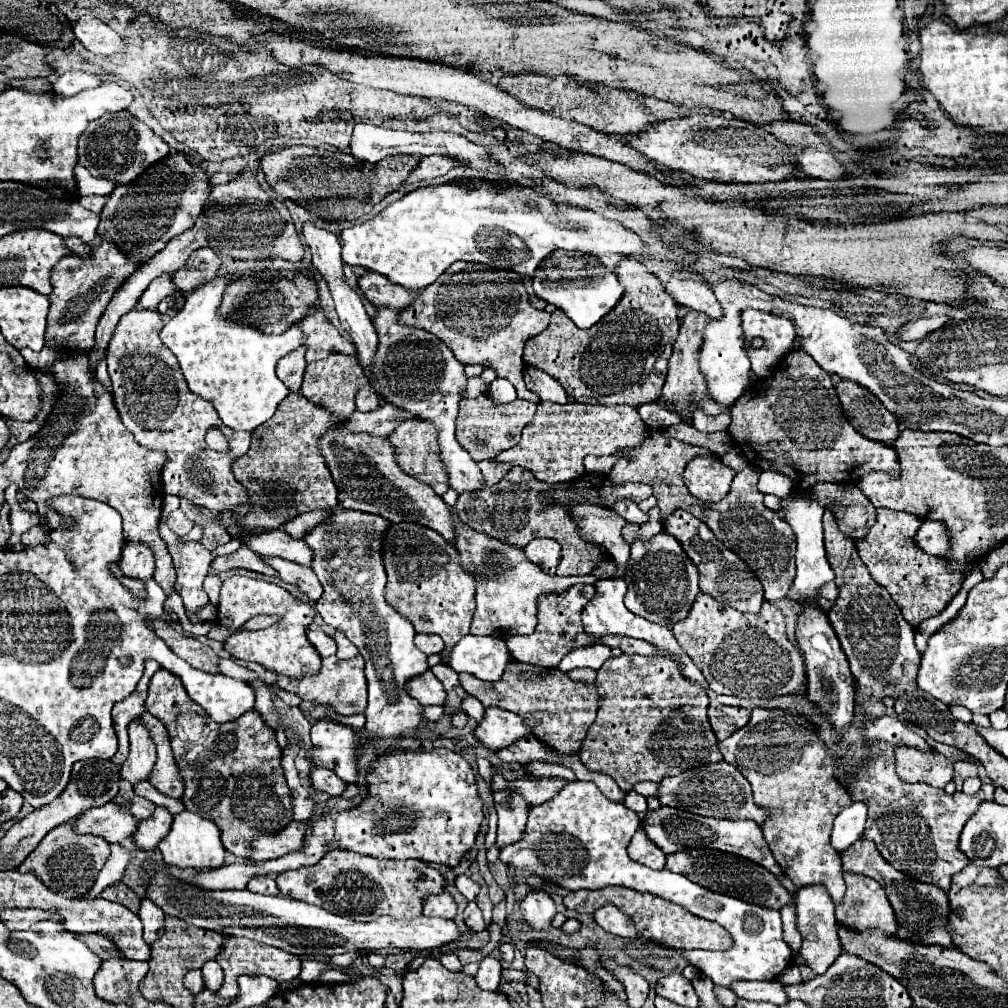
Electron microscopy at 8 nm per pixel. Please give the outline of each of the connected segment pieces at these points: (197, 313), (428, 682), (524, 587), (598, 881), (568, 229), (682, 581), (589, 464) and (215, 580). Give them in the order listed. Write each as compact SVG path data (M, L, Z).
M254 272L254 274L238 274L238 276L214 276L214 278L210 278L210 282L200 282L198 288L194 288L190 292L190 296L186 298L186 304L180 310L180 314L176 314L160 332L162 342L178 358L184 378L188 382L188 388L192 392L200 394L202 398L210 400L214 404L214 408L218 410L224 426L234 428L234 430L252 432L256 426L260 426L268 418L272 418L272 414L276 412L276 406L288 396L288 390L284 390L282 382L276 376L276 364L282 356L290 354L292 350L296 350L298 346L304 344L304 332L302 332L302 326L296 324L296 326L290 326L284 334L268 336L268 334L262 334L262 330L258 330L254 324L248 324L234 316L224 316L220 312L224 290L228 288L228 284L232 284L240 278L278 278L278 276L282 276L282 274L280 272Z
M424 672L422 676L412 678L406 684L406 692L412 698L416 698L422 706L430 706L430 704L444 706L444 702L446 702L446 692L444 692L440 680L432 672Z
M448 506L454 518L456 550L462 558L462 568L476 578L476 612L472 618L470 634L508 638L512 634L532 634L536 628L538 598L546 594L558 594L574 584L596 584L594 574L586 576L550 576L540 566L526 558L524 548L490 538L470 526L464 526L454 506Z
M568 780L564 784L564 788L552 800L530 808L530 816L528 816L528 824L526 824L522 840L502 848L500 850L500 860L504 864L512 866L516 874L524 874L524 872L536 874L544 882L552 882L552 884L562 886L566 890L580 890L580 888L598 890L598 888L606 888L606 886L626 886L626 888L634 888L638 892L652 892L652 894L658 894L658 896L662 896L662 898L666 898L666 900L670 900L674 904L680 904L682 908L686 908L688 912L692 912L692 914L696 914L700 918L708 918L708 920L714 920L714 922L722 924L734 938L734 946L730 950L724 950L724 952L674 950L680 956L684 956L696 970L700 970L704 976L708 976L716 986L732 988L732 984L736 980L774 980L774 978L778 978L782 974L782 970L792 960L792 950L782 938L780 912L764 908L764 906L758 906L758 904L742 902L738 898L722 896L722 894L712 892L708 888L702 888L702 886L690 882L686 876L674 874L674 872L670 872L666 868L664 870L652 870L648 866L642 866L642 864L634 862L626 854L626 846L628 846L628 840L638 830L638 826L640 826L640 816L636 812L628 810L624 806L624 802L608 800L596 788L594 782L580 782L580 780L572 780L570 782Z
M460 178L448 184L416 188L404 194L400 200L388 204L378 216L366 222L354 222L350 228L342 230L340 240L344 264L354 264L384 274L390 278L390 282L412 290L422 290L424 286L430 286L456 260L482 262L490 268L514 270L522 276L532 276L538 264L558 248L574 250L580 254L592 254L598 258L604 254L646 258L650 254L650 246L634 230L626 228L618 220L604 218L588 208L556 204L528 186L524 188L520 184L506 184L504 188L498 188L498 182L480 178Z
M660 532L650 540L636 540L632 544L624 580L628 582L628 594L624 598L626 608L664 626L672 626L674 622L686 618L698 592L696 566L690 562L686 552L682 552L682 544L666 532Z
M586 456L584 468L590 474L608 474L616 462L616 456Z
M208 574L208 576L206 576L206 580L204 580L204 592L208 594L212 606L218 604L220 586L222 586L222 576L216 576L216 574Z

